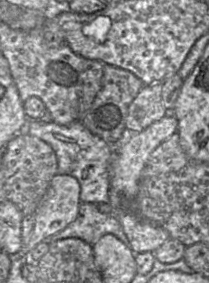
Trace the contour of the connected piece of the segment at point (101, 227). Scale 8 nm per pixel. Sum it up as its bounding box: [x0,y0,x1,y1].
[44,202,130,246]

